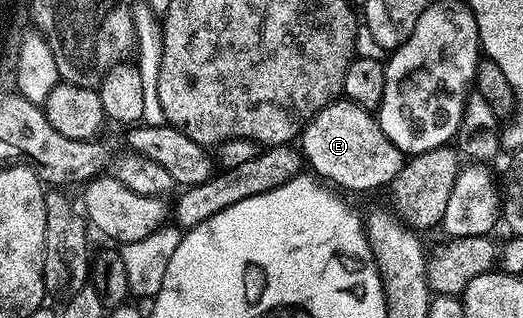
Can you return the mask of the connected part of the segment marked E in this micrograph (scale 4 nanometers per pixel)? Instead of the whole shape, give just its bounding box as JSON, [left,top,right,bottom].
[298,99,406,189]

